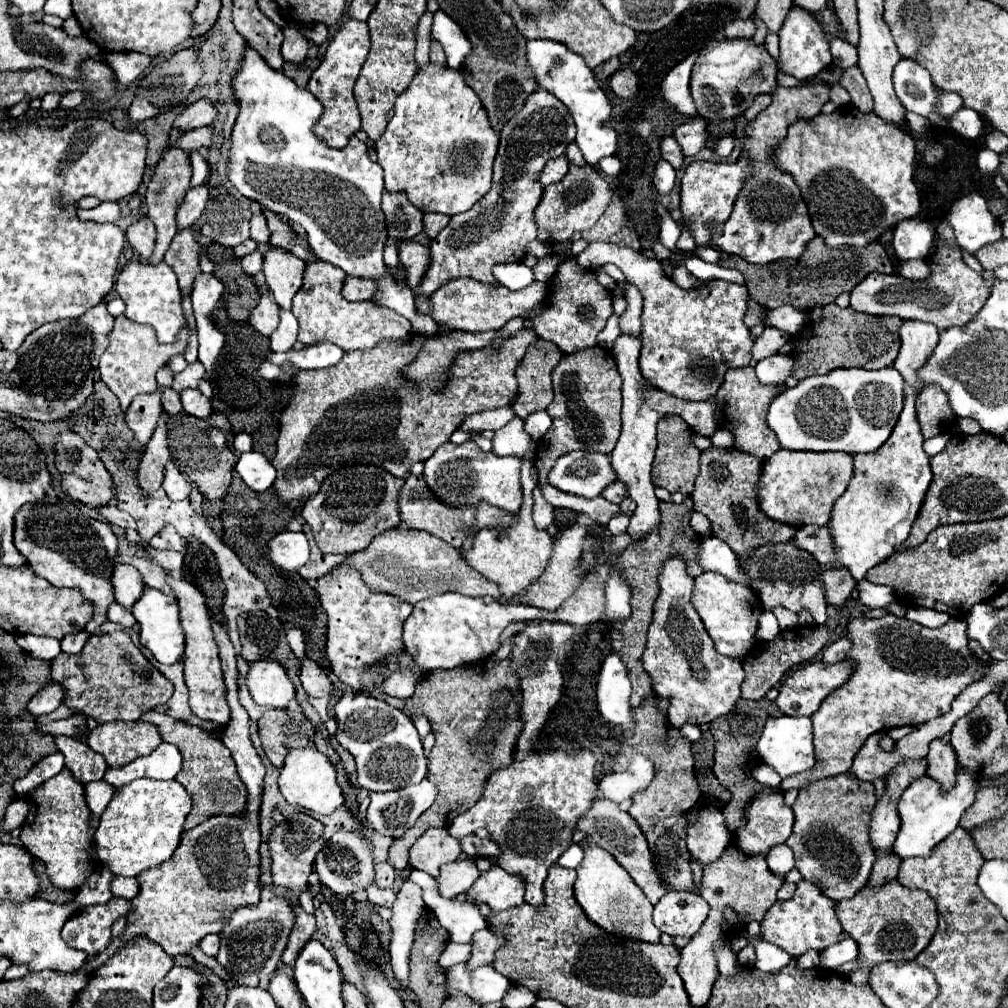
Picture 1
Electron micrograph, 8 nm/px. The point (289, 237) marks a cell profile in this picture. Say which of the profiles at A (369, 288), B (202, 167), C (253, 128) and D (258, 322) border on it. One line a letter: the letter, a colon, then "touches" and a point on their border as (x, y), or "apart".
A: apart
B: apart
C: touches (278, 214)
D: apart

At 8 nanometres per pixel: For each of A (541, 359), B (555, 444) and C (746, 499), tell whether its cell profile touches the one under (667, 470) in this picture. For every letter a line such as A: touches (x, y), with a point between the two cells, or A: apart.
A: apart
B: apart
C: touches (697, 474)

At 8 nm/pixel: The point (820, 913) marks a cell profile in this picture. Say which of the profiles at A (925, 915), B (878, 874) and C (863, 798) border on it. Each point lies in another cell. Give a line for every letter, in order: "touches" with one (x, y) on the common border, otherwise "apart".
A: touches (837, 918)
B: apart
C: touches (819, 889)

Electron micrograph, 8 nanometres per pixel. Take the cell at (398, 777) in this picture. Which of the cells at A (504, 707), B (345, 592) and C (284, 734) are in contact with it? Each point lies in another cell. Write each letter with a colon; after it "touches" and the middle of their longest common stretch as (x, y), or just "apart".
A: touches (427, 765)
B: touches (356, 692)
C: apart

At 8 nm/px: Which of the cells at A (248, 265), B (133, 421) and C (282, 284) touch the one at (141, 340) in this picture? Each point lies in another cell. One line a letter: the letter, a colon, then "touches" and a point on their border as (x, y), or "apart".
A: apart
B: touches (139, 394)
C: apart

